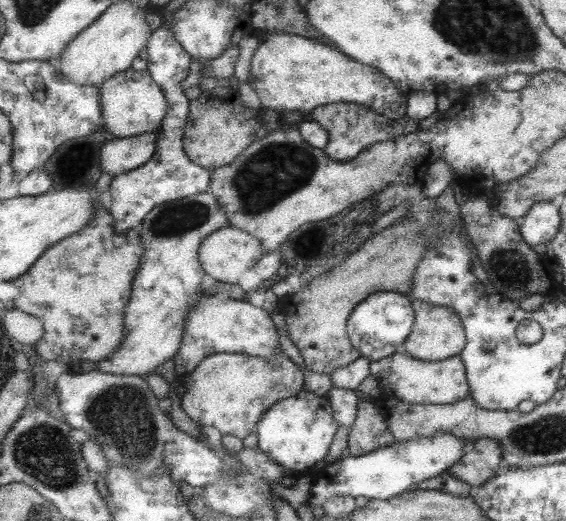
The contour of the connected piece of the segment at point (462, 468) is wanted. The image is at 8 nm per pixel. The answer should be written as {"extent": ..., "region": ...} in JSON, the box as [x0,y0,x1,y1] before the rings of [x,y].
{"extent":[447,437,503,489],"region":[[[483,437],[447,472],[477,489],[503,469],[502,448],[497,439]]]}

